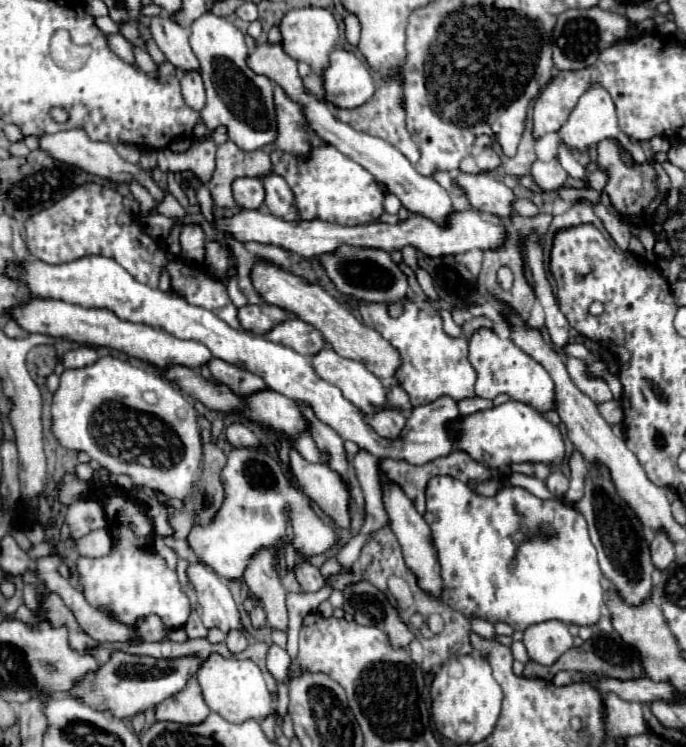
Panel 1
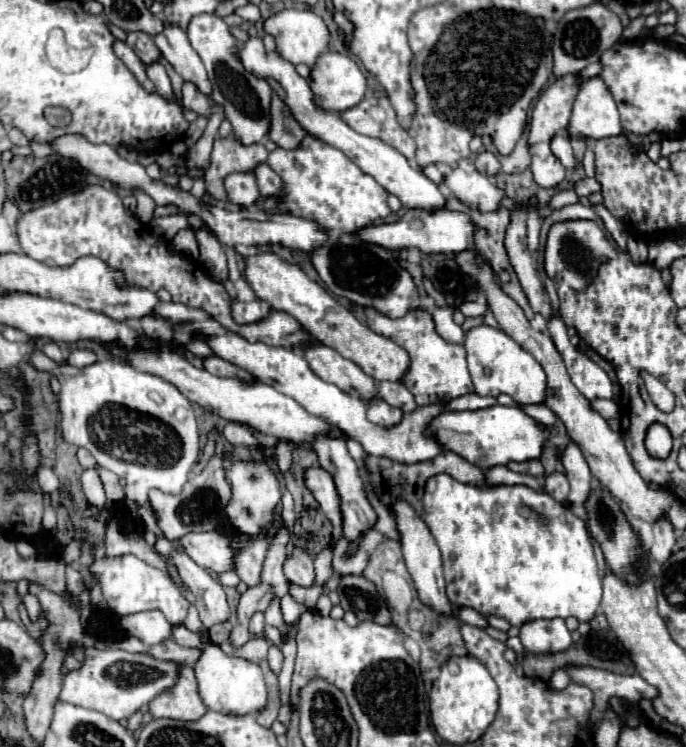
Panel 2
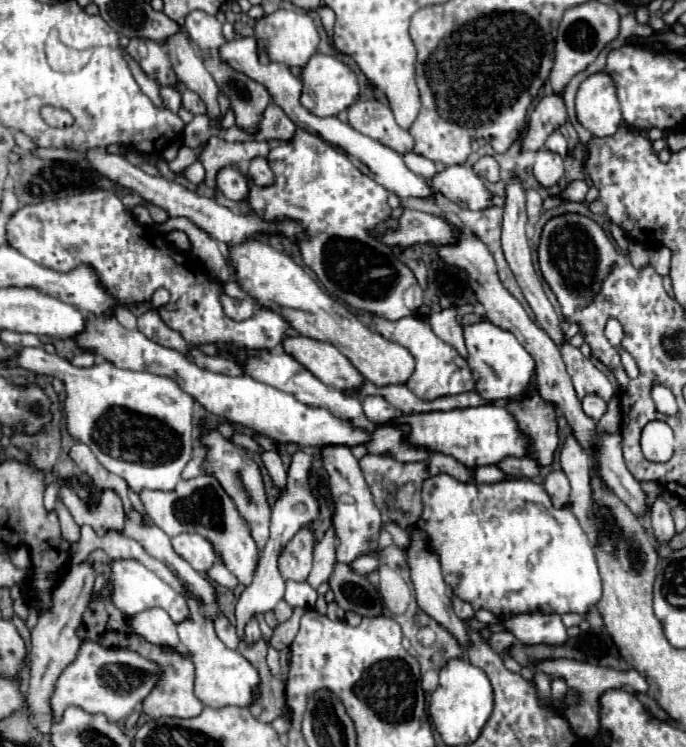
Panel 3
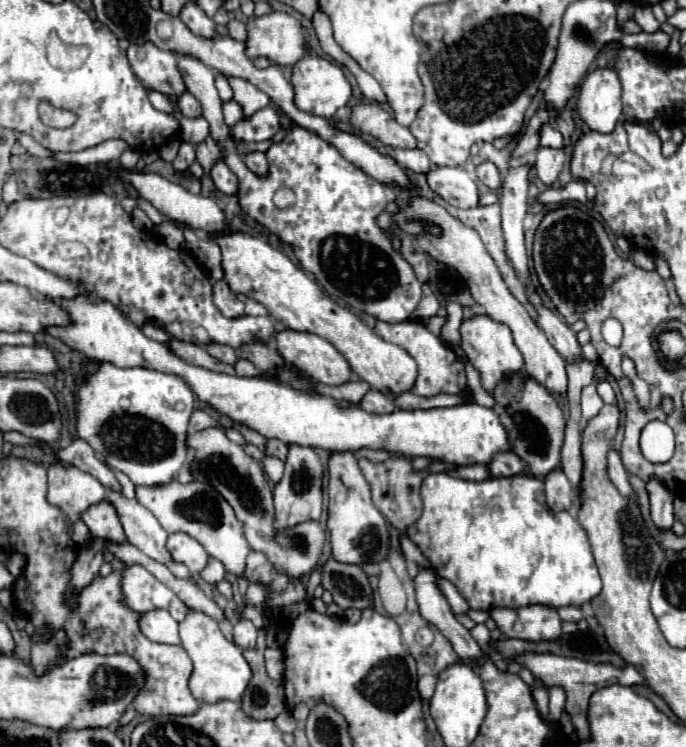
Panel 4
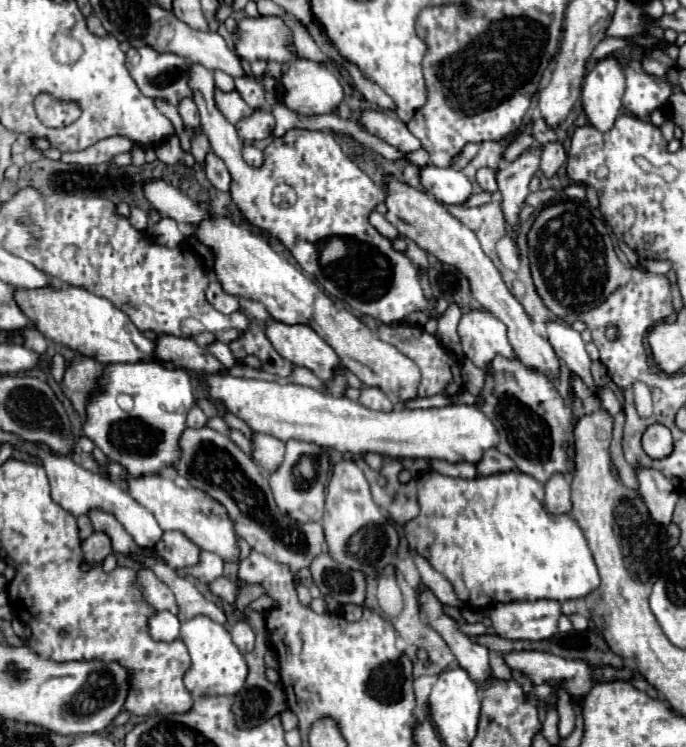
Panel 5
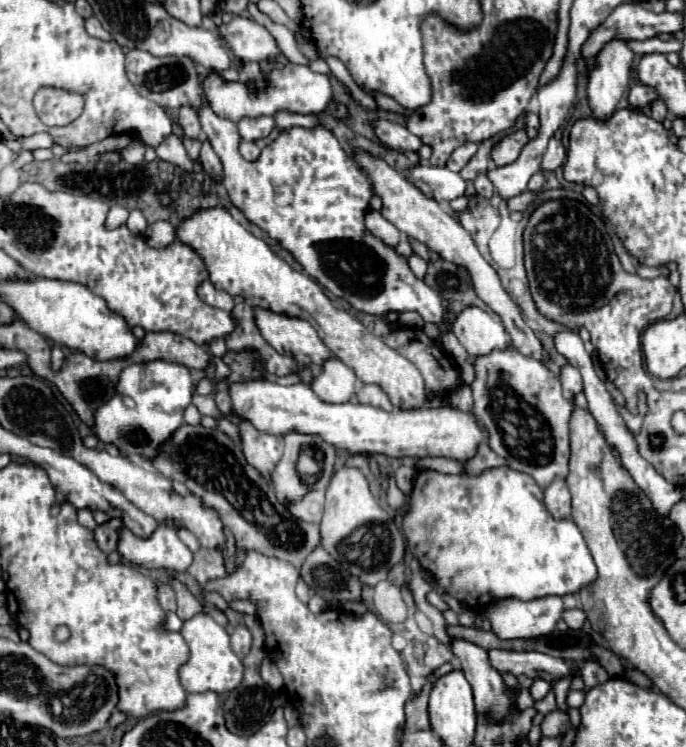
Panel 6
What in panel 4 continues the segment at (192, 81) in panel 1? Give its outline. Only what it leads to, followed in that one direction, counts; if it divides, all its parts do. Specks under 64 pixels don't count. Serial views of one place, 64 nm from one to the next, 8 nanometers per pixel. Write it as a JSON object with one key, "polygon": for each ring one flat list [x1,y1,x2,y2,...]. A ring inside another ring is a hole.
{"polygon":[[186,92,186,94,178,100,178,110,180,110,182,116,186,116,186,118,198,118,198,116,202,114,202,108,200,108,198,100,196,100,190,92]]}

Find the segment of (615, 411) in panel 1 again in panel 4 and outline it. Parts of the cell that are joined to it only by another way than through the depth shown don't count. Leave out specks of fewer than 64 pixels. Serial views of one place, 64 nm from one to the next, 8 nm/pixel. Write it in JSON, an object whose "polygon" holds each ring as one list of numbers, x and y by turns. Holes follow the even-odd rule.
{"polygon":[[590,384,588,388,584,388,580,404,582,404,582,416,584,416,586,420,594,418,594,416,600,412,600,408,604,406,604,402,600,400,600,396,598,396,598,392,596,392,596,386,594,386,594,384]]}

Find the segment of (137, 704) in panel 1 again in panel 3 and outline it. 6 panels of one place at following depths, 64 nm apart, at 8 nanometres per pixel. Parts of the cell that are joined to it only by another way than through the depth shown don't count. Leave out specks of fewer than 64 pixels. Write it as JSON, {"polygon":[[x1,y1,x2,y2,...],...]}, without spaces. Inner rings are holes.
{"polygon":[[84,642,76,660,58,676,50,700,52,722,60,720,68,706,78,706,88,714,104,714,108,722,124,720,152,692,160,678,160,668,130,650,106,650,94,642]]}

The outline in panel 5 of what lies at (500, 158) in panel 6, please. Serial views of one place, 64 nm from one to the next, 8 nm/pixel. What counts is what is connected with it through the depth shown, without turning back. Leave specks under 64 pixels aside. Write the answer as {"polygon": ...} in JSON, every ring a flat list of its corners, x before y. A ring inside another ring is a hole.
{"polygon":[[528,126,524,134,518,134,518,136,508,144,508,148,504,150,504,160,508,160,508,162,516,160,516,158,518,158,524,150,528,150,530,146,532,146,532,136,530,136,530,126]]}

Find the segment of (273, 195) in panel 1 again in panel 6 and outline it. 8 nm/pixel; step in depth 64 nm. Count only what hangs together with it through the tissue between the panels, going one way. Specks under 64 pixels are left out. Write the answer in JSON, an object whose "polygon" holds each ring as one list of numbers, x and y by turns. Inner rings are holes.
{"polygon":[[240,140,238,150,246,160,256,160,260,156,260,148,254,142,248,142,248,140]]}

